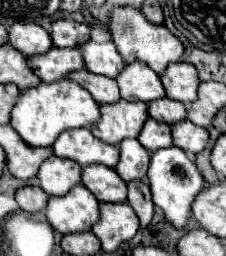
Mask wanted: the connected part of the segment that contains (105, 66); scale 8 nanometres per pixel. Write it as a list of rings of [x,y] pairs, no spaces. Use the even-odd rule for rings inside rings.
[[[93,26],[91,41],[81,45],[81,51],[83,51],[87,71],[97,75],[115,77],[127,65],[119,55],[110,34],[97,26]]]

